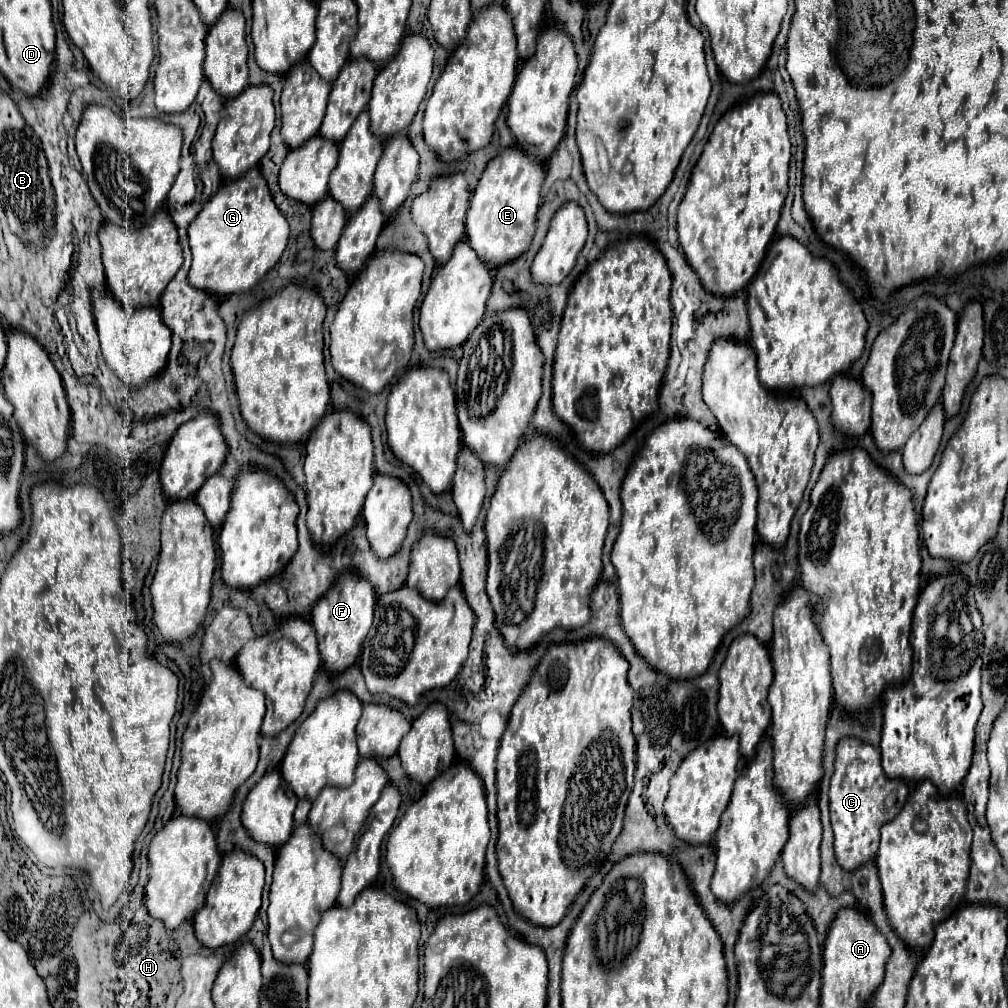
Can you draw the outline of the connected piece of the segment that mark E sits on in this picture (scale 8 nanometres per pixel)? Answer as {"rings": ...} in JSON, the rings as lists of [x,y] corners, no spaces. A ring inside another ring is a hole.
{"rings":[[[519,147],[503,149],[495,159],[491,159],[473,191],[471,207],[467,211],[465,233],[471,249],[477,257],[491,267],[503,265],[503,261],[513,261],[527,249],[531,237],[535,235],[535,219],[541,203],[541,187],[545,179],[545,165],[533,161]]]}

